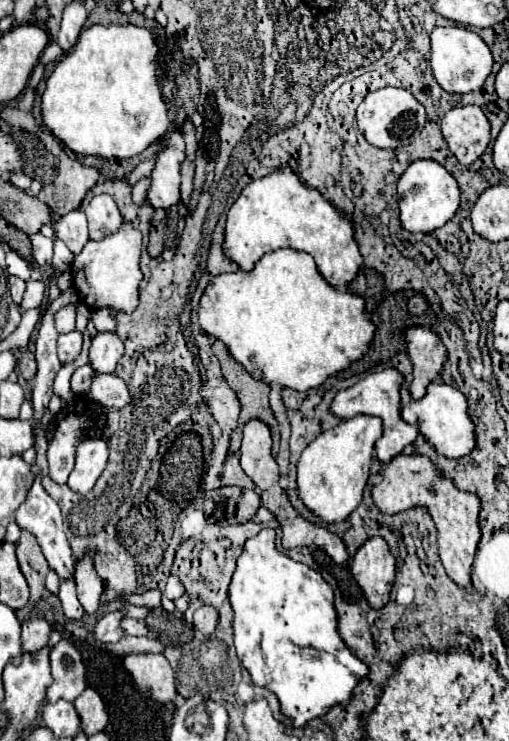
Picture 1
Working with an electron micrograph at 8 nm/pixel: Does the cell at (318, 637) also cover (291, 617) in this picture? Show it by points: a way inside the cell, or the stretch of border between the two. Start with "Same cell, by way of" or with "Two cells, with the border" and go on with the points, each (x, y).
Same cell, by way of (303, 632)

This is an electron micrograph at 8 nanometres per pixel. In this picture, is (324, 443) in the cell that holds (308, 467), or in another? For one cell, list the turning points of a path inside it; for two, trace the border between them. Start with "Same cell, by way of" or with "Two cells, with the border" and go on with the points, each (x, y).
Same cell, by way of (317, 455)

